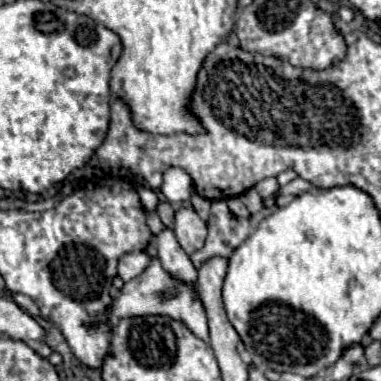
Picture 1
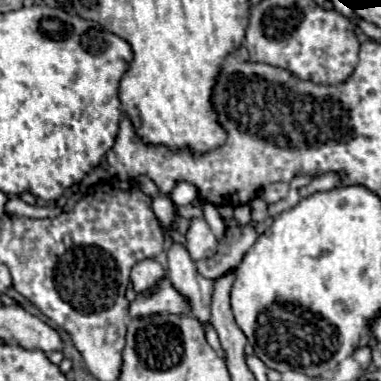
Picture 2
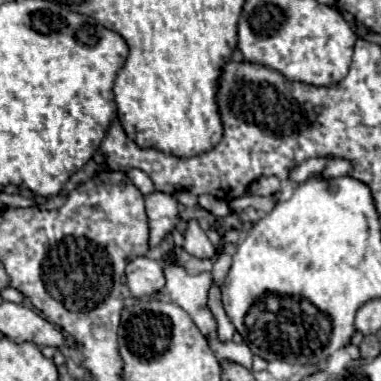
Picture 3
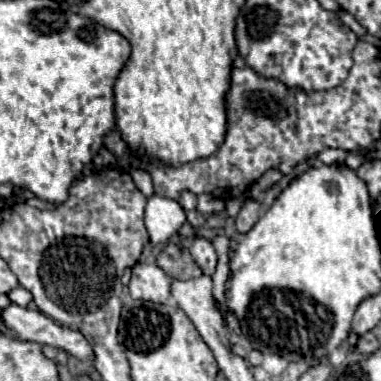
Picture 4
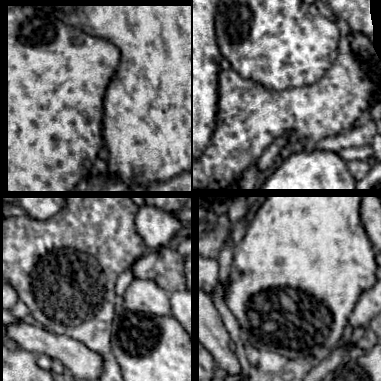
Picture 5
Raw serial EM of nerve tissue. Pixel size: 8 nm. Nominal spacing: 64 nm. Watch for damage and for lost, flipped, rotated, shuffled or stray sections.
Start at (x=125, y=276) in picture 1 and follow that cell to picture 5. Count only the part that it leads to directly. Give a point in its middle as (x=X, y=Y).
(x=144, y=294)

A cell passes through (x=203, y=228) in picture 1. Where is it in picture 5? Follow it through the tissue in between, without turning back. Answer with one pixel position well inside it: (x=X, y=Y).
(x=205, y=271)

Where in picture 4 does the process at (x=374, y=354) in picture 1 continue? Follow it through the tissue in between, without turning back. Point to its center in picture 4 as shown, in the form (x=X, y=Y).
(x=368, y=345)

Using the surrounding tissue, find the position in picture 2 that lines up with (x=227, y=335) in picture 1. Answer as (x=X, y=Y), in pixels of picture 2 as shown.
(x=236, y=340)

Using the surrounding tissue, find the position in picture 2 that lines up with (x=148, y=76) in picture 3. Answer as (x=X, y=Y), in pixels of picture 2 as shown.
(x=156, y=82)

